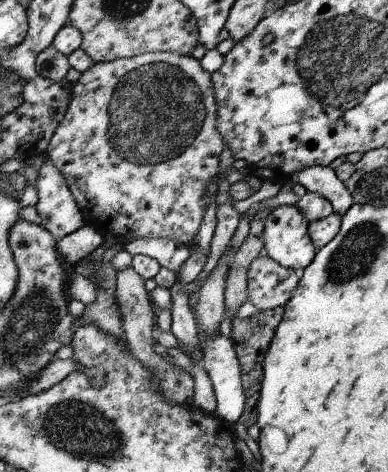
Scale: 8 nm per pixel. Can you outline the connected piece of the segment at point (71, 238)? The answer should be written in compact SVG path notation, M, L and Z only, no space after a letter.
M85 224L60 239L60 257L74 267L104 242L104 237L94 227Z

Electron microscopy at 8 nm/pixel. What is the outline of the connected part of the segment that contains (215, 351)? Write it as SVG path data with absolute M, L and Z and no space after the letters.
M210 335L205 338L201 350L203 367L211 378L215 392L215 414L226 422L237 423L246 403L235 346L224 335Z

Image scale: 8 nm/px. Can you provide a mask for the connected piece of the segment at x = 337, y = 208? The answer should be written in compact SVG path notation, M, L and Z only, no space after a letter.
M329 166L306 167L296 171L288 182L301 184L307 191L323 196L333 206L334 213L340 216L346 214L354 203L351 192Z

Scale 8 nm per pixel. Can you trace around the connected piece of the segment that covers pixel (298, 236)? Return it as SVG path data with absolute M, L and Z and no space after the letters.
M279 205L264 221L261 237L267 255L286 268L304 270L318 254L318 249L312 242L310 222L296 205Z

